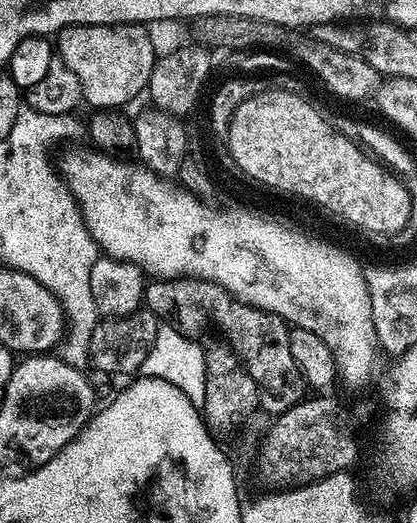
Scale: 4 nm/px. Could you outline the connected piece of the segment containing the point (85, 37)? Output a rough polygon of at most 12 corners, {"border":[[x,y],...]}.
{"border":[[145,25],[66,26],[56,54],[85,105],[122,108],[150,84]]}

